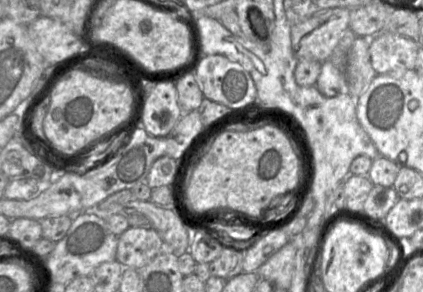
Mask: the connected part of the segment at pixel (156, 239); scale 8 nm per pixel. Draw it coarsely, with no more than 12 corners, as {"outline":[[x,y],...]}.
{"outline":[[129,226],[117,237],[116,259],[142,268],[160,251],[151,226]]}

